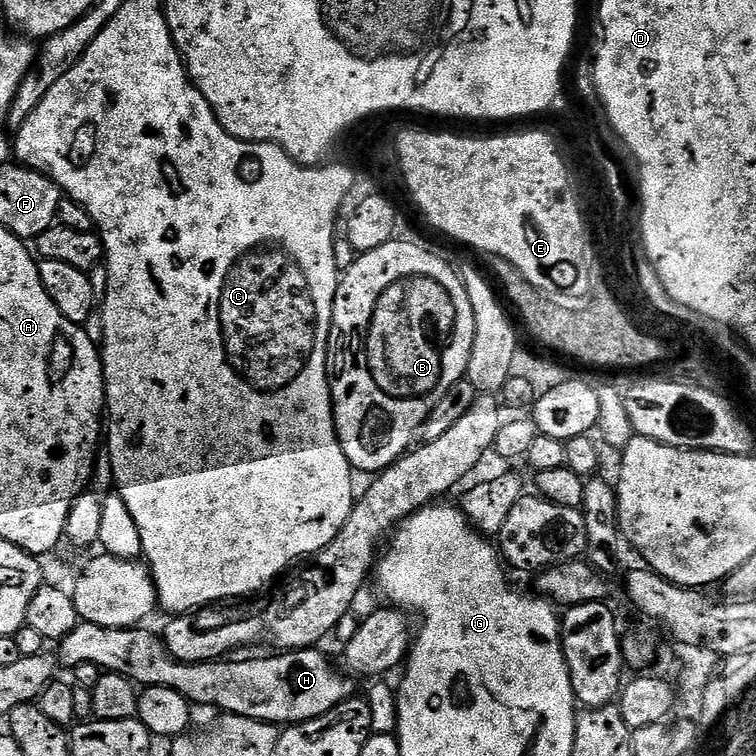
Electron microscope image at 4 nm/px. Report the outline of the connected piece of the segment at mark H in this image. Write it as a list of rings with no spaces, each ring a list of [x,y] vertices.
[[[81,623],[78,627],[71,632],[65,640],[59,641],[58,648],[58,660],[61,665],[64,664],[68,667],[68,670],[75,670],[79,664],[93,664],[98,666],[104,672],[113,672],[119,676],[125,676],[128,680],[131,680],[133,684],[137,686],[143,686],[144,688],[169,688],[170,690],[178,690],[178,694],[182,694],[182,698],[186,698],[188,703],[193,706],[199,706],[199,704],[205,704],[208,708],[218,708],[221,713],[232,713],[234,715],[241,716],[242,718],[260,720],[262,723],[273,724],[275,726],[303,726],[313,722],[320,722],[327,712],[335,713],[343,700],[348,700],[352,696],[352,684],[353,681],[349,679],[347,675],[339,667],[335,668],[326,657],[320,653],[319,647],[314,648],[302,648],[299,652],[286,652],[281,651],[279,654],[272,654],[276,656],[268,656],[265,660],[236,660],[240,658],[225,658],[223,660],[213,660],[211,664],[187,664],[186,662],[178,662],[168,652],[168,648],[165,647],[163,639],[159,635],[156,636],[152,632],[147,632],[147,627],[137,626],[134,628],[103,628],[97,624],[85,624]]]

